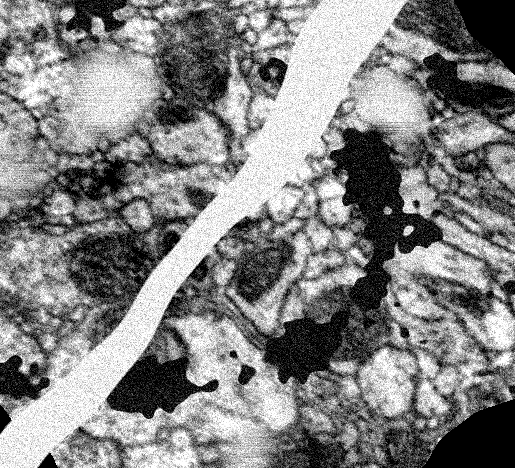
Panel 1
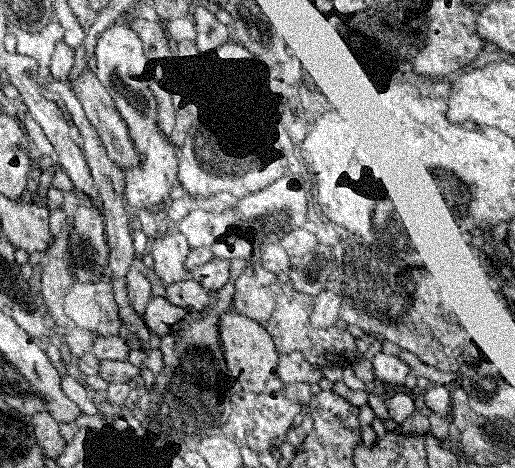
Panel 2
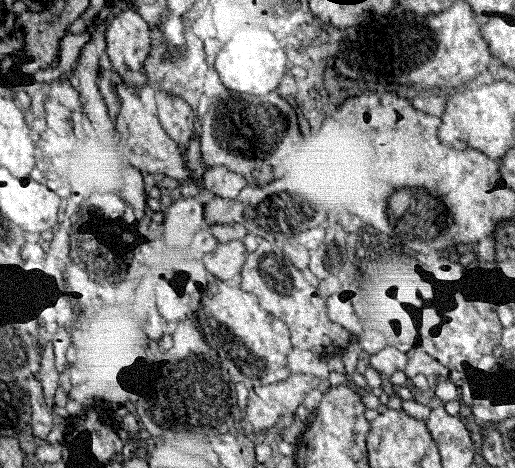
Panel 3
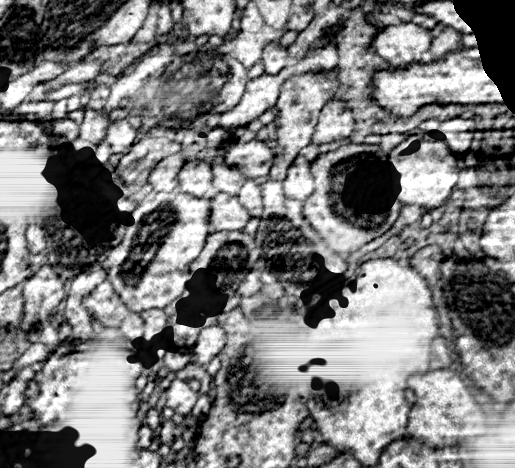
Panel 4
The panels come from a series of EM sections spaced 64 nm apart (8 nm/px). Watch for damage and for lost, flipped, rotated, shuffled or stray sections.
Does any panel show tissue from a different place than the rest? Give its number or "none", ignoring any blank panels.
none

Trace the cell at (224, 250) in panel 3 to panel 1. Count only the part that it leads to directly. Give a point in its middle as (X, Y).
(281, 200)

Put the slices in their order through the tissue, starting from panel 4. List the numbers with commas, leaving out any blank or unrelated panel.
4, 3, 1, 2

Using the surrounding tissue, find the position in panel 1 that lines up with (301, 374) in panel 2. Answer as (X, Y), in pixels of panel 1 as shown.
(124, 150)

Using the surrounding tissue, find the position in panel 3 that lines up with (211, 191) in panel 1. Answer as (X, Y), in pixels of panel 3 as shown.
(264, 279)

